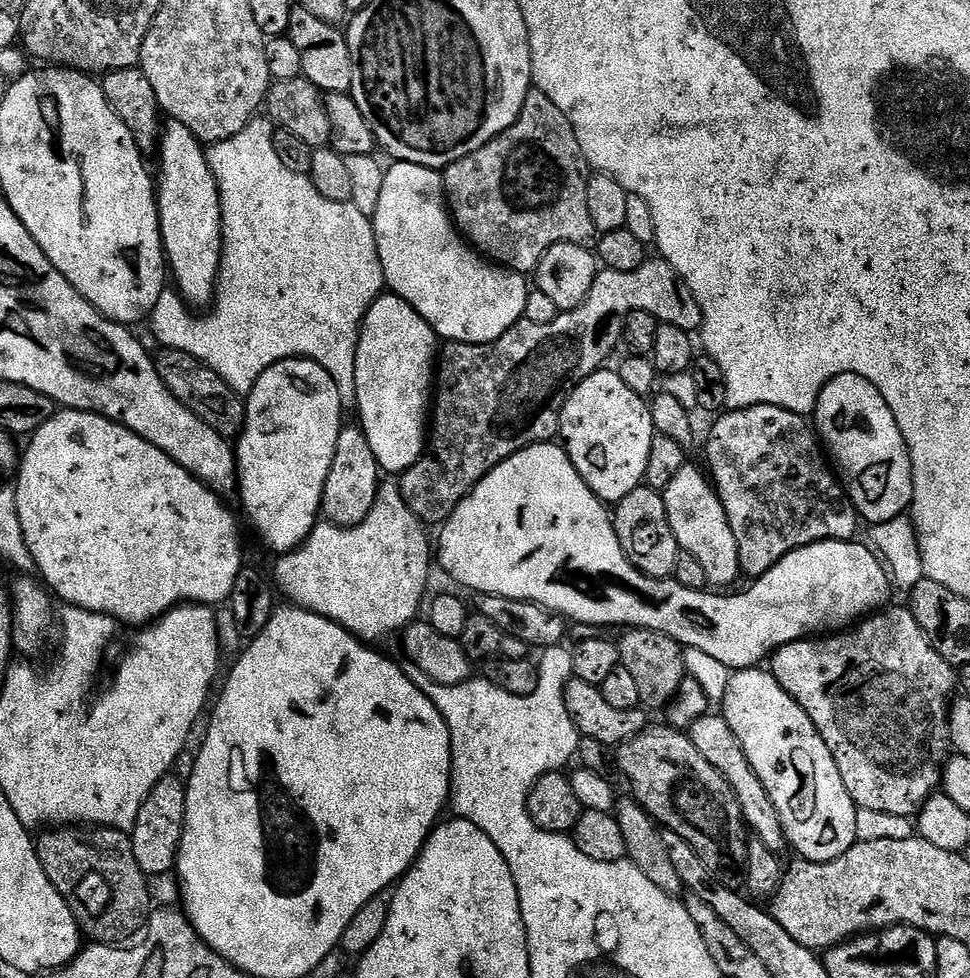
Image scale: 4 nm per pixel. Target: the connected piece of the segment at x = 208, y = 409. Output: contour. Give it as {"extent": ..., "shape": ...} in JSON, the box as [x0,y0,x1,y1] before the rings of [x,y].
{"extent":[155,348,245,438],"shape":[[[164,348],[155,357],[155,362],[162,382],[166,382],[170,394],[174,394],[174,398],[178,398],[178,402],[182,402],[186,410],[202,418],[202,422],[206,422],[210,430],[229,438],[239,437],[244,428],[245,401],[233,388],[226,386],[226,382],[222,382],[218,374],[214,374],[210,366],[198,362],[198,358],[190,354],[182,354],[182,350],[173,348]]]}

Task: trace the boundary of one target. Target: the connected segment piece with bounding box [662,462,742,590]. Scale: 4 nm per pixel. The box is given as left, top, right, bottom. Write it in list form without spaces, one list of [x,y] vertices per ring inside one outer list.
[[[685,462],[682,470],[678,470],[678,475],[671,480],[670,486],[664,488],[662,495],[666,514],[670,518],[670,530],[674,530],[674,538],[680,543],[681,549],[687,555],[698,558],[713,589],[724,590],[727,584],[734,583],[742,576],[738,542],[734,538],[734,530],[730,530],[720,496],[711,479],[701,472],[692,462]]]

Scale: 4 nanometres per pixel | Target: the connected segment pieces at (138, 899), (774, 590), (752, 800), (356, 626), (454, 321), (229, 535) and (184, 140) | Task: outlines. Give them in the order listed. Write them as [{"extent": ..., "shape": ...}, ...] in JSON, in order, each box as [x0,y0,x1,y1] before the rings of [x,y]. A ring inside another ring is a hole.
[{"extent":[36,826,154,946],"shape":[[[60,826],[55,830],[41,831],[40,834],[36,840],[36,853],[42,862],[42,870],[46,870],[46,878],[50,878],[58,894],[62,894],[62,898],[70,906],[81,933],[89,941],[98,944],[120,946],[131,941],[131,936],[147,925],[154,908],[152,896],[148,893],[150,880],[134,858],[131,835],[120,832],[117,828],[99,826],[92,826],[87,830],[80,826]]]},{"extent":[438,442,890,670],"shape":[[[549,442],[546,444],[535,444],[530,446],[526,450],[522,450],[518,454],[514,454],[510,458],[506,458],[506,462],[502,462],[498,466],[494,466],[494,470],[490,470],[490,474],[486,474],[486,478],[482,478],[482,482],[478,482],[478,486],[474,486],[474,490],[471,494],[461,502],[461,504],[456,507],[454,511],[450,514],[450,518],[445,520],[442,527],[439,529],[440,532],[440,544],[438,540],[438,564],[444,567],[444,572],[452,580],[457,580],[464,588],[469,588],[472,591],[472,594],[483,594],[486,596],[501,596],[502,598],[514,598],[515,600],[529,600],[535,604],[540,604],[544,608],[549,608],[551,612],[557,612],[562,617],[567,618],[569,621],[575,623],[586,623],[592,624],[594,627],[598,627],[601,630],[607,630],[607,628],[620,628],[619,630],[631,630],[634,628],[645,628],[646,630],[654,630],[658,634],[666,634],[670,638],[674,638],[678,643],[681,644],[684,648],[697,648],[702,650],[705,654],[710,654],[710,658],[715,658],[717,662],[722,662],[722,666],[726,666],[730,670],[739,670],[741,668],[754,668],[760,665],[763,665],[765,661],[771,657],[772,653],[777,652],[782,646],[786,646],[790,642],[795,640],[807,640],[809,638],[819,637],[821,634],[836,634],[841,630],[847,629],[849,626],[855,625],[857,622],[863,621],[865,617],[869,614],[875,613],[877,610],[883,609],[885,605],[889,603],[888,600],[888,588],[890,589],[890,577],[888,574],[887,568],[884,567],[879,556],[876,555],[875,551],[867,543],[856,544],[857,542],[849,542],[846,540],[823,540],[817,544],[811,544],[805,548],[795,548],[790,554],[786,554],[778,561],[777,564],[772,567],[769,572],[762,574],[761,576],[755,577],[751,581],[752,584],[749,586],[745,592],[740,592],[737,596],[724,596],[728,594],[721,594],[716,590],[705,590],[699,592],[698,590],[690,590],[686,586],[682,586],[674,578],[669,578],[666,580],[656,580],[652,576],[647,576],[645,572],[639,572],[630,561],[626,558],[626,554],[622,550],[622,546],[618,542],[618,534],[616,533],[616,525],[614,523],[613,517],[610,515],[609,509],[606,507],[603,500],[600,500],[595,496],[594,493],[590,490],[590,486],[586,486],[586,482],[582,478],[582,474],[578,474],[578,470],[574,466],[574,462],[570,462],[567,452],[564,451],[563,447],[559,443]]]},{"extent":[686,714,788,854],"shape":[[[707,714],[698,718],[686,730],[690,742],[694,742],[698,754],[730,782],[730,790],[734,790],[734,798],[738,798],[738,806],[742,806],[744,823],[748,825],[751,835],[766,846],[766,850],[777,854],[788,848],[786,830],[782,830],[782,818],[778,818],[778,810],[774,810],[774,802],[770,802],[770,794],[766,794],[766,786],[762,786],[762,778],[754,774],[754,766],[750,766],[750,758],[746,758],[746,750],[742,750],[742,742],[730,730],[730,722],[726,722],[723,714]]]},{"extent":[274,483,434,642],"shape":[[[381,483],[370,514],[358,526],[340,528],[327,522],[317,523],[311,534],[296,547],[285,552],[276,564],[274,584],[289,596],[291,603],[298,608],[317,612],[330,618],[365,642],[384,640],[387,636],[403,633],[409,624],[421,615],[425,603],[424,591],[428,588],[428,571],[434,568],[434,544],[428,541],[429,529],[424,521],[406,506],[400,493],[399,483]]]},{"extent":[371,162,530,344],"shape":[[[396,162],[384,174],[378,210],[371,217],[387,287],[404,299],[444,342],[489,344],[524,319],[530,291],[523,275],[483,256],[460,235],[444,199],[444,178],[435,168]]]},{"extent":[14,408,242,628],"shape":[[[73,408],[57,411],[56,415],[50,418],[50,422],[31,433],[29,440],[32,441],[29,442],[28,449],[23,449],[20,466],[14,477],[18,522],[22,522],[22,534],[32,555],[35,571],[40,571],[39,579],[47,585],[55,599],[57,596],[58,599],[65,600],[65,605],[73,608],[113,616],[121,625],[129,624],[132,628],[137,624],[151,625],[172,608],[182,604],[220,606],[227,601],[242,567],[240,540],[236,537],[236,520],[232,517],[231,510],[224,508],[223,502],[220,501],[223,499],[207,488],[197,476],[191,476],[185,468],[178,466],[178,462],[174,462],[170,454],[158,450],[158,446],[150,446],[146,438],[138,438],[138,434],[110,418],[93,412],[79,412]]]},{"extent":[154,119,224,310],"shape":[[[170,119],[163,121],[159,156],[160,176],[158,172],[154,183],[166,264],[171,279],[172,276],[176,279],[175,291],[180,299],[193,309],[204,310],[216,299],[216,277],[220,274],[220,253],[224,251],[220,188],[208,165],[205,145],[194,133],[186,130],[182,122]]]}]

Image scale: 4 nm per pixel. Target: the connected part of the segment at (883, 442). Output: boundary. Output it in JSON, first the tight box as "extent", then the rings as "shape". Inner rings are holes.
{"extent":[814,372,913,525],"shape":[[[849,372],[838,374],[838,378],[826,382],[816,403],[814,428],[856,508],[857,515],[863,521],[865,519],[869,525],[892,521],[911,507],[913,470],[906,438],[902,438],[902,430],[898,430],[898,421],[894,419],[890,406],[886,406],[886,398],[879,392],[878,386],[874,386],[874,382]]]}

